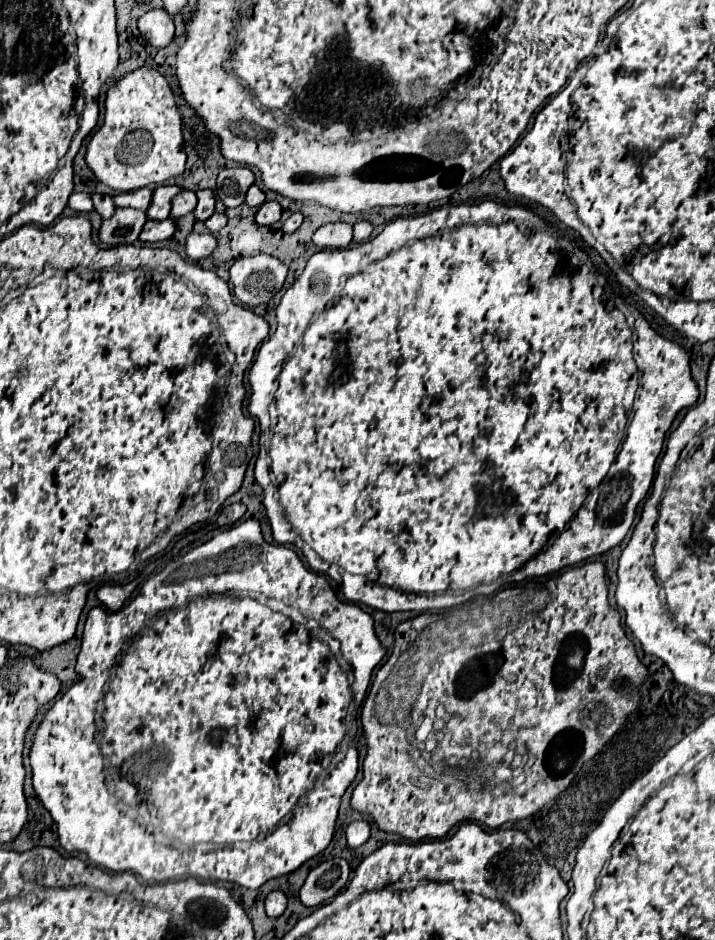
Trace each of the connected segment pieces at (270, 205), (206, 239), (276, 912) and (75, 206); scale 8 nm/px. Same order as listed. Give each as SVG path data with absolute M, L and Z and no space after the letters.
M264 202L264 204L258 208L254 220L256 220L258 226L270 226L270 224L278 222L280 216L282 216L282 208L280 208L278 202Z
M190 232L186 236L186 254L192 260L202 260L202 258L210 256L214 248L216 248L216 238L212 234L196 234L196 232Z
M274 890L274 892L270 892L268 896L266 896L266 900L264 900L264 910L266 910L266 914L270 916L270 918L278 918L284 910L286 910L286 896L284 896L284 892L280 892L280 890Z
M80 192L80 194L72 194L68 198L68 208L74 210L74 212L92 212L92 200L90 200L90 194L86 192Z

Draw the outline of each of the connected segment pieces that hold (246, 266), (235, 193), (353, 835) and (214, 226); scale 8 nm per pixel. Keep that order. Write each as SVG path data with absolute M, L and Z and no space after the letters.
M256 254L236 260L228 272L234 296L246 306L258 306L270 302L284 286L288 268L274 256Z
M238 166L238 168L226 168L218 174L216 178L216 198L222 200L224 206L240 206L244 202L246 190L254 184L254 174L248 166Z
M356 820L348 826L346 830L346 838L348 838L348 846L350 848L358 848L362 846L368 838L370 838L370 824L366 820Z
M214 212L204 224L206 224L206 228L208 228L208 232L218 232L218 230L222 230L224 226L226 226L226 222L228 222L228 218L224 216L224 214L218 214L218 212Z

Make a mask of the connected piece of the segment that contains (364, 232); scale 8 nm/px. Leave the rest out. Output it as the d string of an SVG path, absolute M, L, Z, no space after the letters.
M356 222L354 224L354 242L364 242L372 234L372 224L370 222Z

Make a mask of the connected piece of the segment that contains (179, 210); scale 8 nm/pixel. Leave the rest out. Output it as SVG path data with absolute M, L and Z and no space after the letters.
M182 190L172 198L172 218L180 218L196 208L196 194L192 190Z

